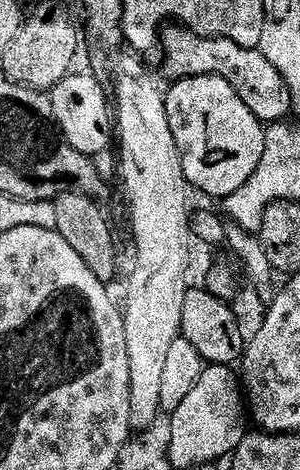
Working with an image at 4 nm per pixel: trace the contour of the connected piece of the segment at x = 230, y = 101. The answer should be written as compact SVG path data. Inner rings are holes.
M202 74L196 78L181 78L172 86L175 87L172 90L168 89L165 94L169 128L173 128L173 140L177 140L177 152L181 156L181 168L187 177L188 187L195 189L196 186L201 193L208 194L209 197L217 198L217 200L224 200L231 193L236 192L237 188L241 188L253 176L258 165L261 164L266 134L264 123L260 122L257 116L253 116L253 112L249 112L249 108L245 108L245 100L241 100L241 96L237 96L237 92L229 84L229 80L225 80L221 76L217 76L216 74Z

